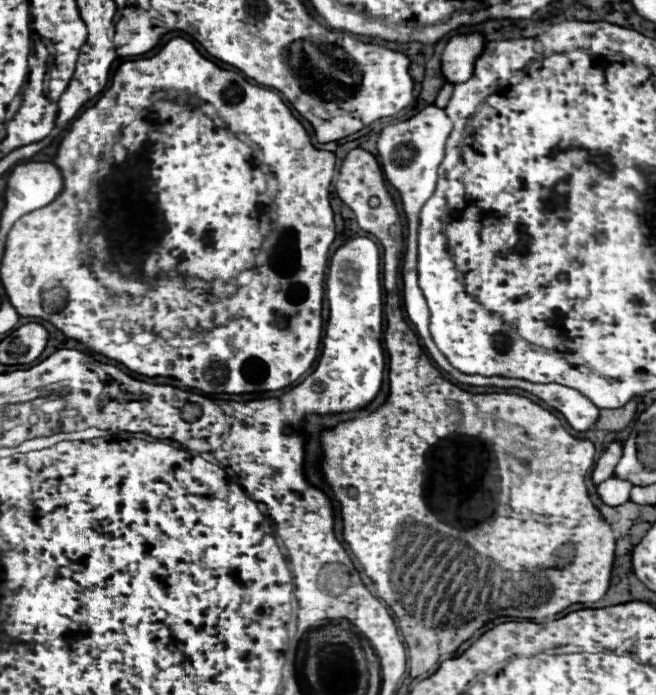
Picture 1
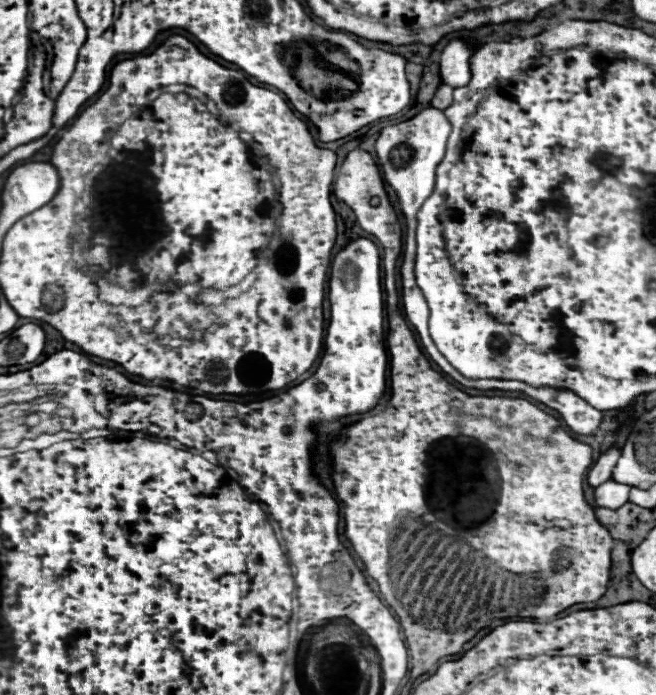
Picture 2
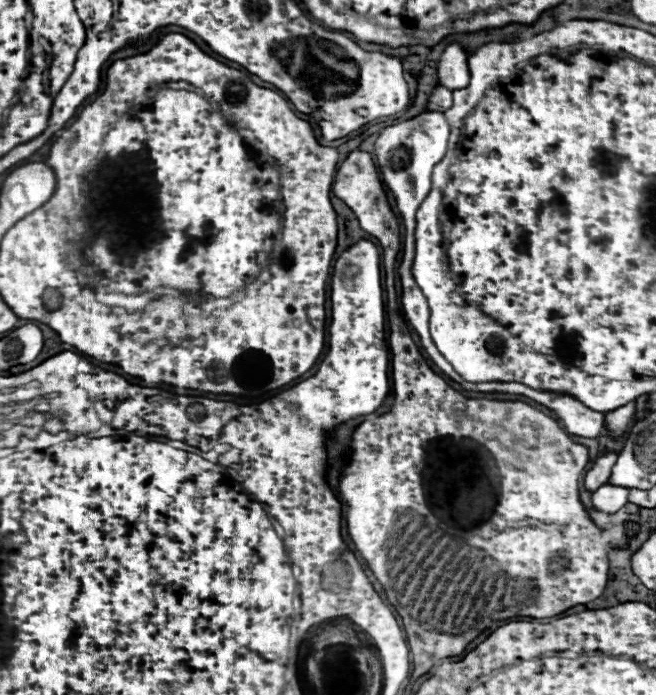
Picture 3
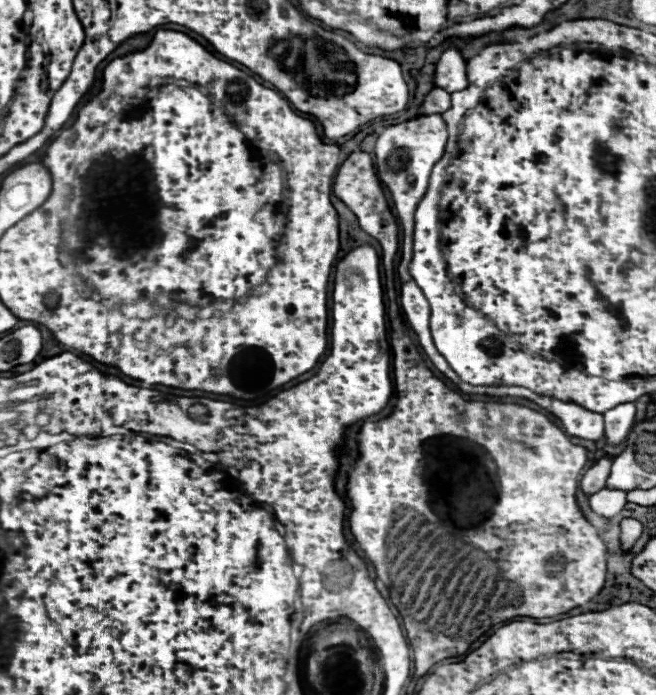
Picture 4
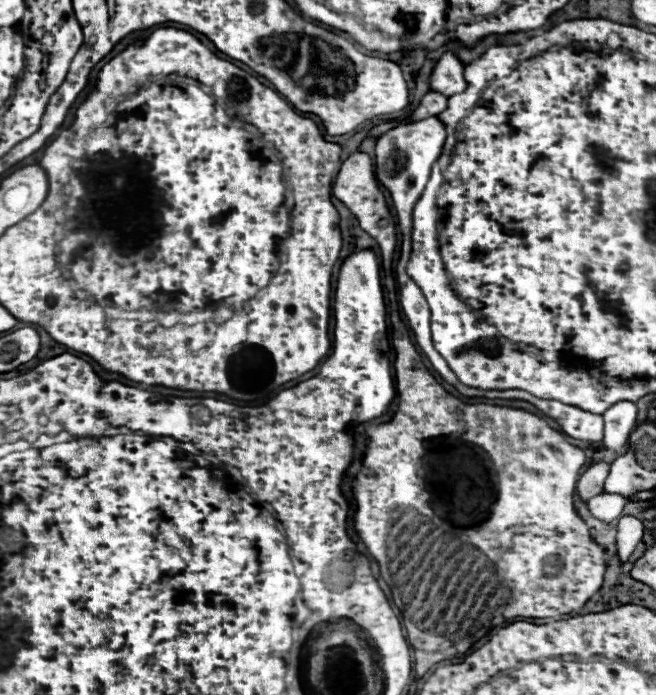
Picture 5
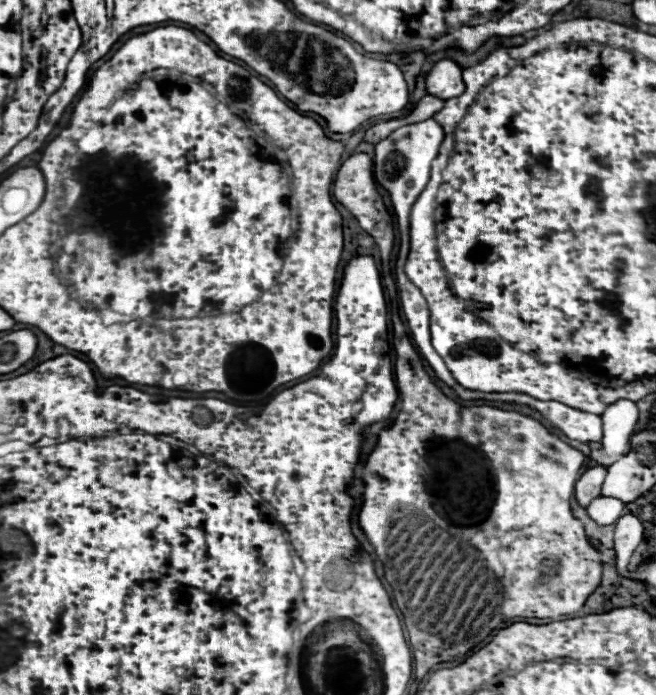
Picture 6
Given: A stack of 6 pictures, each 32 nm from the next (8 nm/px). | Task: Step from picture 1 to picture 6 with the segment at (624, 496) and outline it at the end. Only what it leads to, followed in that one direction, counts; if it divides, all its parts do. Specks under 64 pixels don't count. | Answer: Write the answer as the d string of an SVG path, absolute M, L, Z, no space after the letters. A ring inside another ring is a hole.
M598 496L588 504L588 514L594 518L598 524L614 524L622 516L622 500L610 498L610 496Z

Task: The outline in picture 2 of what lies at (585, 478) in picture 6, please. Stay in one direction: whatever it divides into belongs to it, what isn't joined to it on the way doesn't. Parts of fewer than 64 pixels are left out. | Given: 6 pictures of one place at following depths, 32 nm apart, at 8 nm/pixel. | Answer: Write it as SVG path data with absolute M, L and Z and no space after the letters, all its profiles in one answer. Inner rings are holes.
M614 446L608 448L608 450L596 460L596 464L592 466L592 470L588 472L588 484L594 486L594 488L598 488L602 482L610 480L610 478L612 478L612 470L614 470L618 458L620 458L620 450L614 448Z

